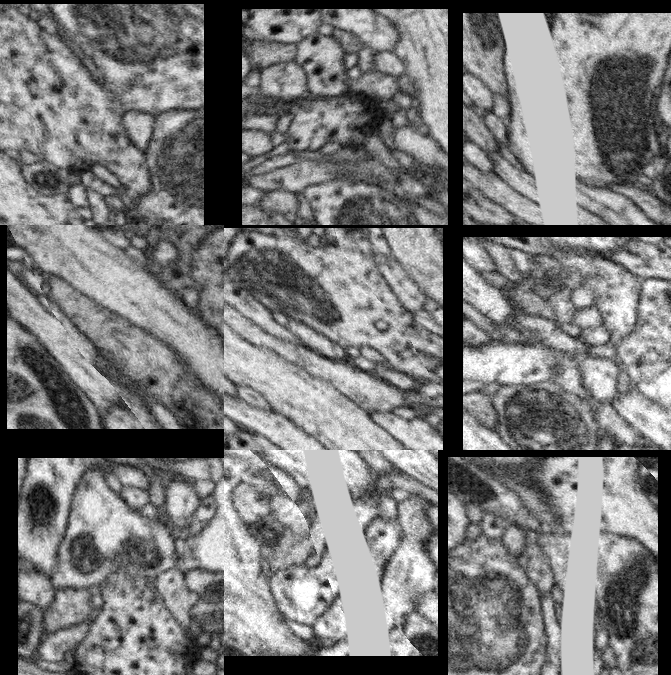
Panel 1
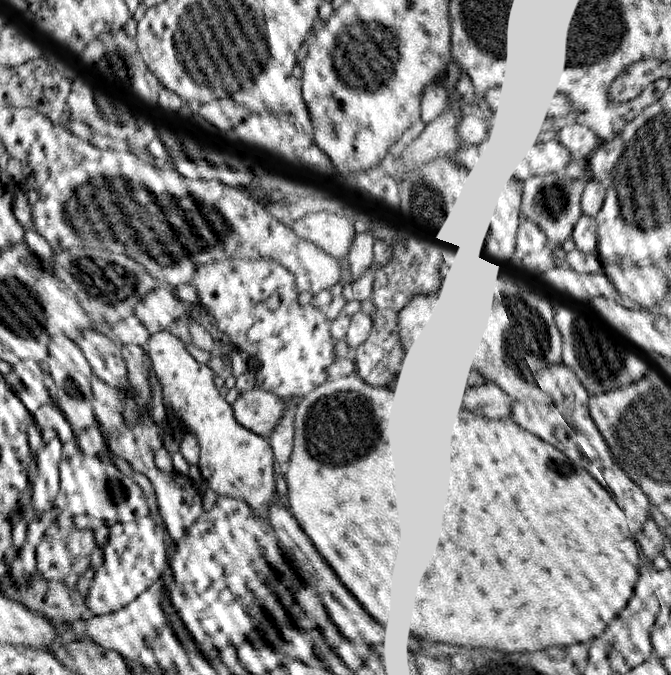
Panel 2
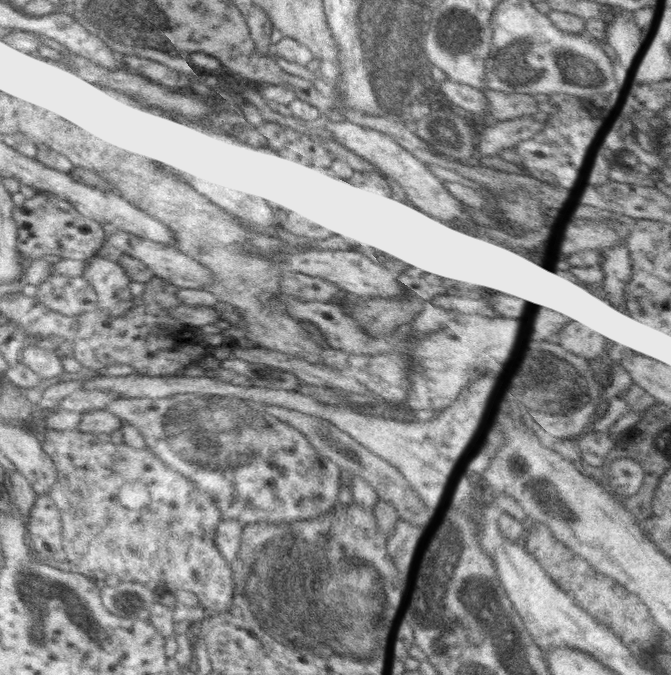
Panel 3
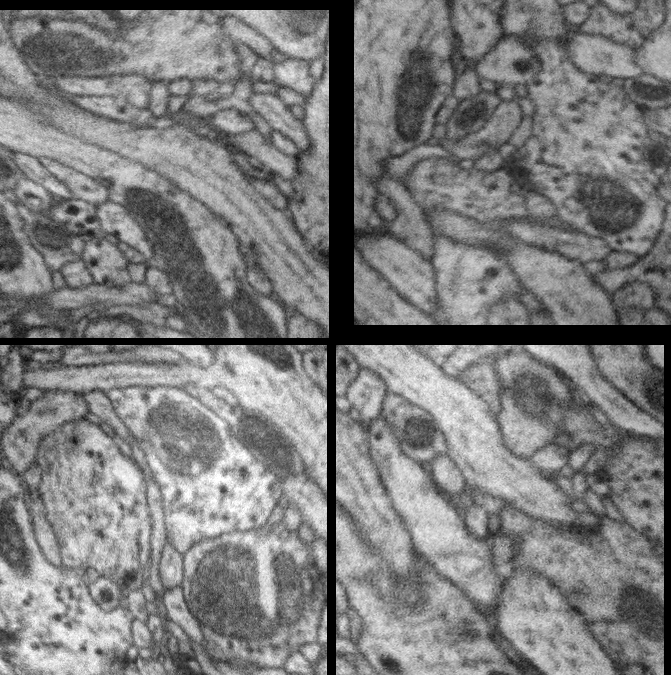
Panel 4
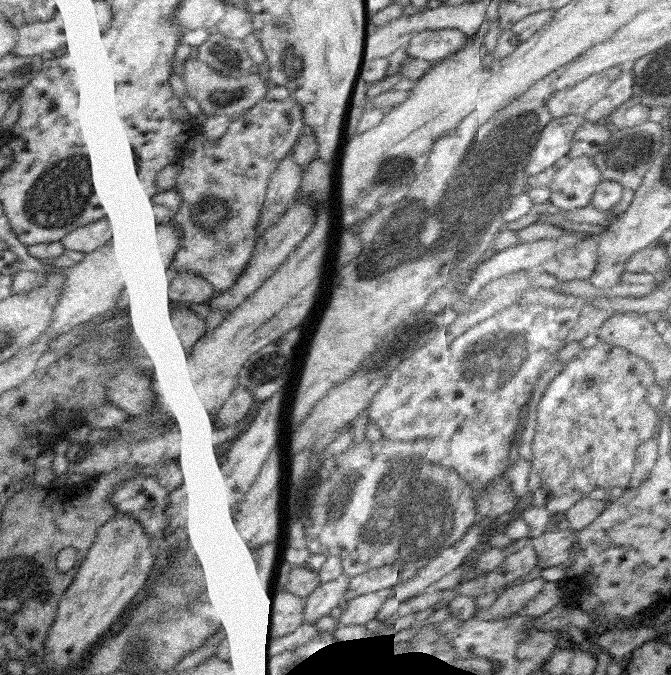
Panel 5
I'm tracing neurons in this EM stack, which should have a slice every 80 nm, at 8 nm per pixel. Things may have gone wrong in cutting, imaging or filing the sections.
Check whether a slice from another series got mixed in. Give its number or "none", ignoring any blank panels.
2

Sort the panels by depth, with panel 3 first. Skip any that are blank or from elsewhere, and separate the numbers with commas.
3, 1, 4, 5

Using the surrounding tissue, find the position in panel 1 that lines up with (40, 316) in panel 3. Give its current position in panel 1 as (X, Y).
(260, 101)

